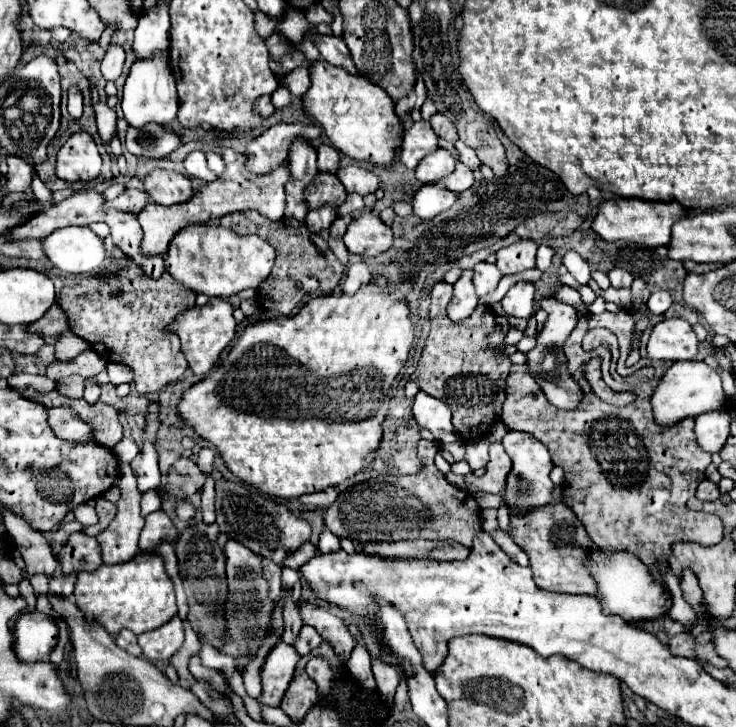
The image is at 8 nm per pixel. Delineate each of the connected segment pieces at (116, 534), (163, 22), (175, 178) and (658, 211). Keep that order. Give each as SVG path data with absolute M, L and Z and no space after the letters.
M125 462L119 464L119 478L117 478L115 484L121 490L121 498L117 502L119 512L117 512L115 520L109 524L109 528L97 536L97 542L101 546L103 564L123 564L123 562L129 562L133 558L133 554L139 552L137 542L139 542L139 532L143 528L143 516L141 516L141 510L139 510L141 492L137 490L137 478L135 478L135 474L133 474L129 464L125 464Z
M157 2L153 10L141 14L135 28L133 50L137 58L149 58L169 48L169 4Z
M153 170L143 180L145 192L155 204L173 206L183 204L193 196L193 188L189 178L175 174L171 170Z
M605 200L599 206L599 214L593 220L593 230L609 242L615 240L625 240L633 244L643 244L643 246L669 246L669 234L673 222L679 222L681 218L691 216L693 210L681 206L679 202L649 202L649 200Z

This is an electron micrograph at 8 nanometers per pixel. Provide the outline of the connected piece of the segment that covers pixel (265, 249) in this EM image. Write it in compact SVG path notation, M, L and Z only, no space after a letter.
M195 224L183 228L169 244L165 256L167 272L185 288L217 298L229 298L245 288L259 288L269 276L275 260L275 250L259 236L239 236L233 230L215 224Z

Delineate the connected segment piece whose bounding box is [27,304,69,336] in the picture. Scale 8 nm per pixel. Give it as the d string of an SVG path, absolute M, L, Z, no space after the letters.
M55 304L41 320L33 322L27 326L27 330L31 334L39 334L39 336L57 336L61 332L65 332L69 326L67 326L67 318L65 318L65 312Z

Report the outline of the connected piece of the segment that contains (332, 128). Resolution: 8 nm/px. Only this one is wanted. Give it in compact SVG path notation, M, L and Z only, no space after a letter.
M317 62L311 70L311 88L305 94L305 114L317 120L331 144L355 162L373 166L393 166L395 154L401 148L403 122L395 114L395 102L377 84L353 76L343 68L327 62Z

